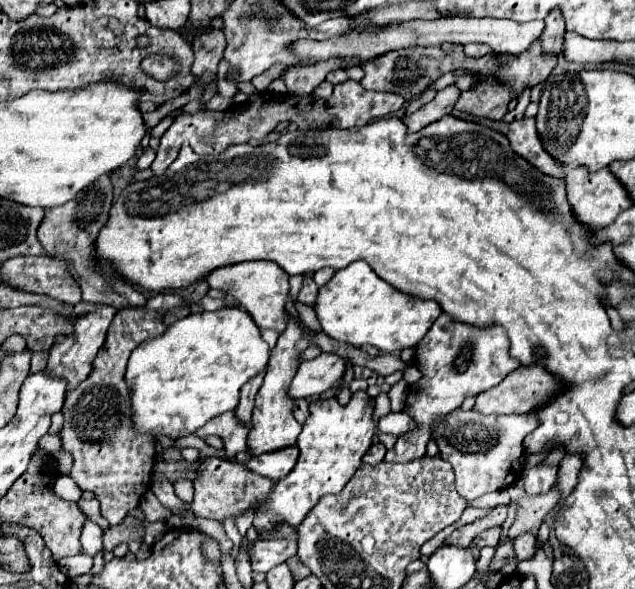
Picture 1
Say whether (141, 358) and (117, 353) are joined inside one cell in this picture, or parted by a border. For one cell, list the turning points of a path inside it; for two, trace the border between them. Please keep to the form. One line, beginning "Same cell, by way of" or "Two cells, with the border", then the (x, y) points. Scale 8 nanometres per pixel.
Two cells, with the border (133, 412), (131, 389), (125, 380), (129, 358), (137, 346), (153, 338), (161, 337), (168, 327)

